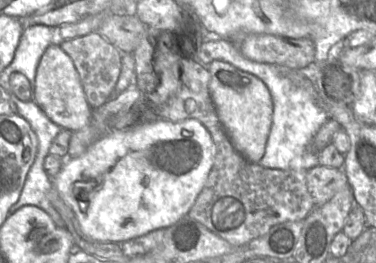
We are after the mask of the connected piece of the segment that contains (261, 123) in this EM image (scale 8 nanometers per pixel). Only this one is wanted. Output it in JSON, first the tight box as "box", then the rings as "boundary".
{"box":[208,60,273,163],"boundary":[[[222,60],[212,61],[208,70],[211,99],[231,143],[248,161],[259,163],[265,154],[273,119],[273,101],[269,89],[255,75]]]}

